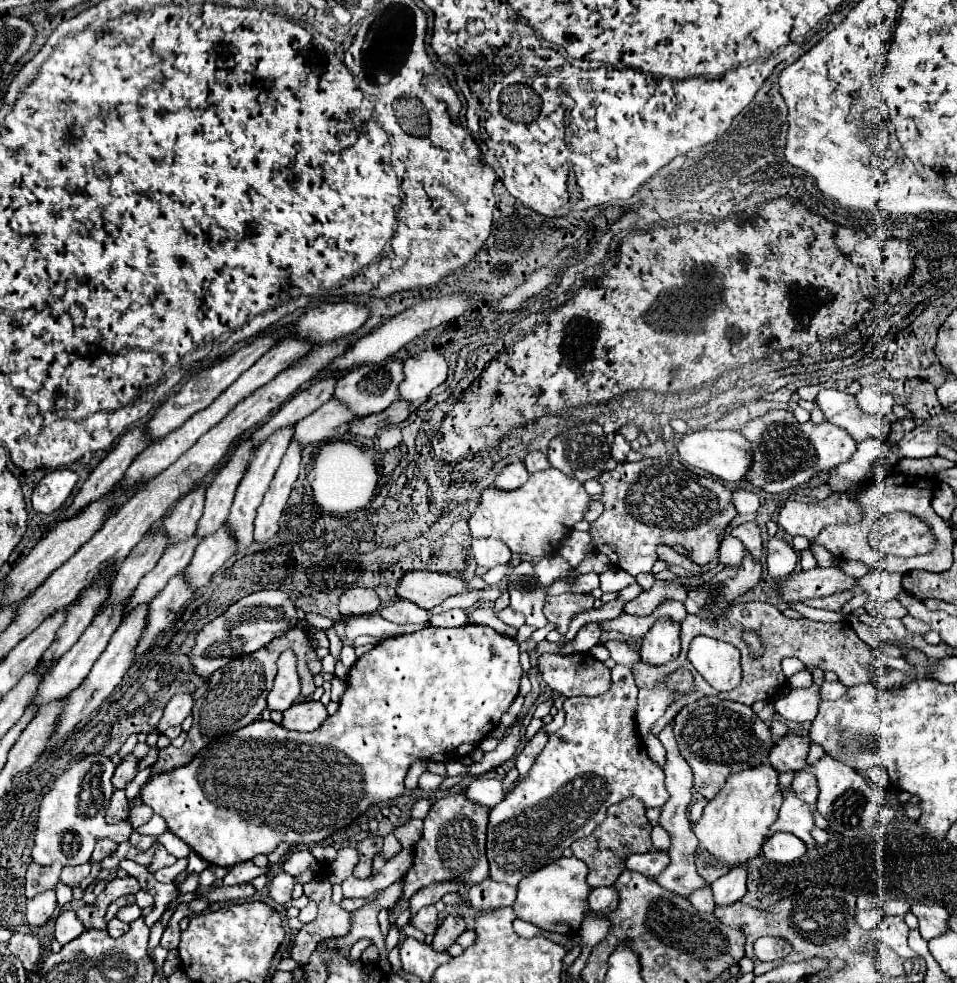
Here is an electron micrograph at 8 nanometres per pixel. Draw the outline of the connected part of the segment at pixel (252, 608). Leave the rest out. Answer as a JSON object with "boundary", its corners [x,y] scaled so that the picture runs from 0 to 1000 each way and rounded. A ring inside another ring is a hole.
{"boundary":[[[270,601],[257,605],[242,617],[238,617],[230,628],[226,628],[217,636],[213,636],[213,640],[207,642],[205,656],[199,664],[199,672],[207,687],[219,689],[219,685],[236,677],[236,672],[278,658],[286,648],[295,648],[295,644],[307,640],[309,636],[311,636],[309,615],[297,601]]]}

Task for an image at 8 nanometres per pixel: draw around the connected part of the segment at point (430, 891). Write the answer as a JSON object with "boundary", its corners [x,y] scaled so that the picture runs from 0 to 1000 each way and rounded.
{"boundary":[[[447,900],[445,904],[439,904],[431,915],[428,915],[428,931],[433,933],[441,923],[445,921],[454,921],[456,917],[460,917],[466,908],[479,906],[479,900]]]}

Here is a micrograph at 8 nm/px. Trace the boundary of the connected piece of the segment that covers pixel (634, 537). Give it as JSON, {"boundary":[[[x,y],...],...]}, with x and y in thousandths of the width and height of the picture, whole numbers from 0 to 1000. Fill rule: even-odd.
{"boundary":[[[706,465],[646,471],[644,477],[625,485],[631,495],[631,522],[619,530],[617,544],[621,561],[631,563],[660,587],[681,581],[690,554],[711,554],[723,573],[736,577],[750,567],[750,554],[759,534],[771,524],[763,506],[765,499],[750,487],[727,483]]]}

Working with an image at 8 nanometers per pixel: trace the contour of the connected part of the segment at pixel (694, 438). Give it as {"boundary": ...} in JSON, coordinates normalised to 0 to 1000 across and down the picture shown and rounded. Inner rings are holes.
{"boundary":[[[734,436],[734,438],[723,438],[711,445],[708,449],[708,461],[715,469],[721,473],[748,483],[750,487],[759,491],[771,491],[777,489],[782,479],[786,477],[788,465],[786,465],[786,453],[784,449],[771,440],[771,438],[746,438],[746,436]]]}

